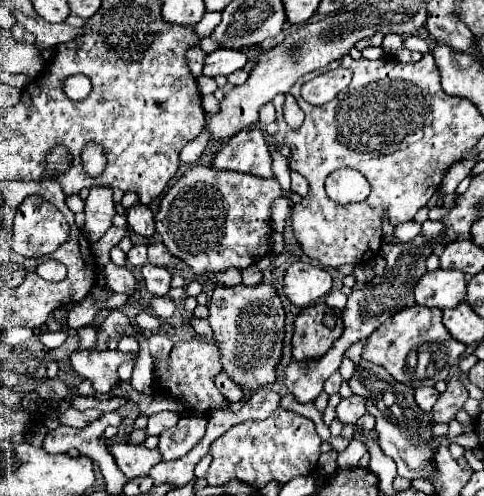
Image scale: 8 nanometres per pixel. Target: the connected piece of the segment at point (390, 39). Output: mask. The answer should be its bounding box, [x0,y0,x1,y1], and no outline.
[381,33,403,55]

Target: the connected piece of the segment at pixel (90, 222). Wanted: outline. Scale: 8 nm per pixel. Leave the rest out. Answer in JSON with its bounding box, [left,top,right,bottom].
[85,187,115,243]

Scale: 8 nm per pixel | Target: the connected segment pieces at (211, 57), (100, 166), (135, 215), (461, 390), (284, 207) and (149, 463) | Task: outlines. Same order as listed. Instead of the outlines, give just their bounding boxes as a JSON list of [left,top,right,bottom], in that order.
[[203,49,247,77],[81,143,105,175],[127,205,155,237],[433,377,467,423],[273,197,289,231],[107,443,161,479]]

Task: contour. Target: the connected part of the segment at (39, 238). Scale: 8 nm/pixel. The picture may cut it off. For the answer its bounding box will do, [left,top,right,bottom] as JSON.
[11,197,67,257]

